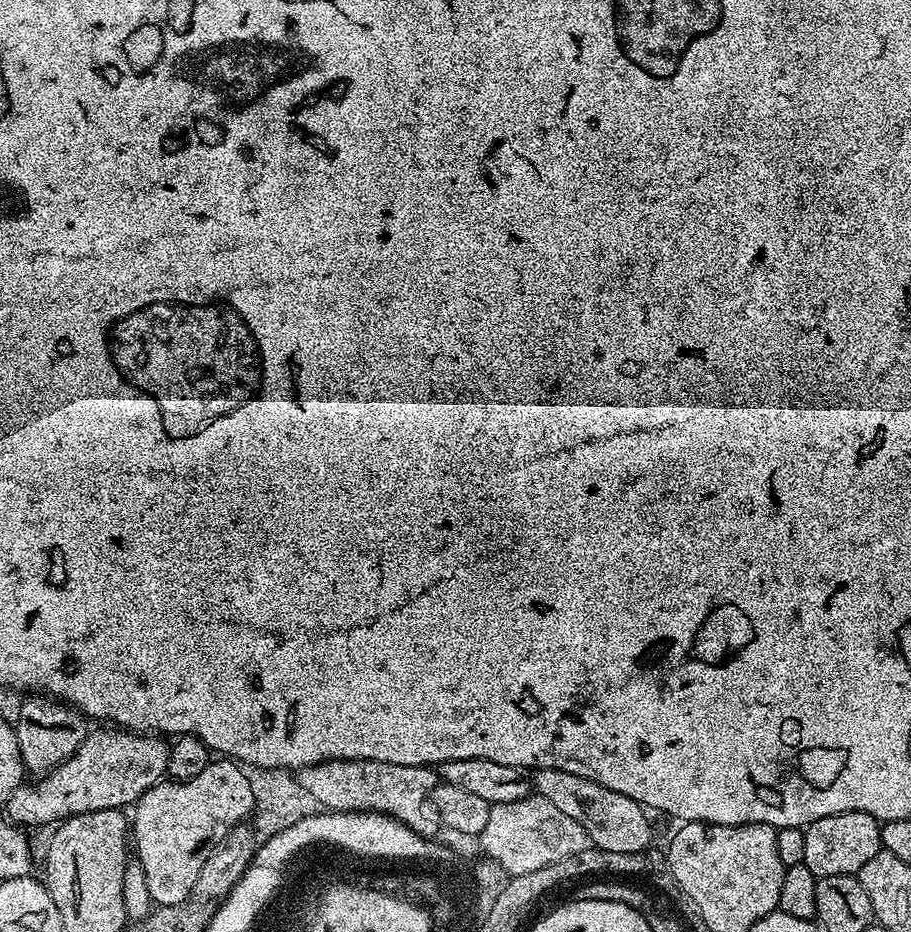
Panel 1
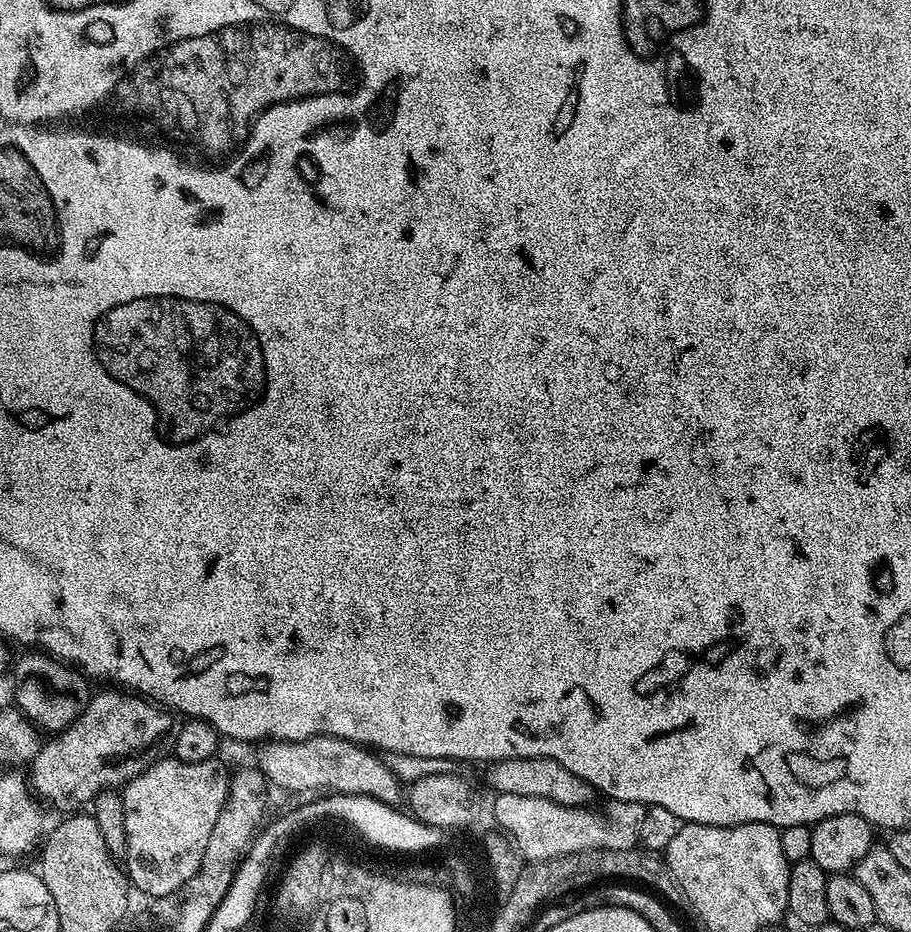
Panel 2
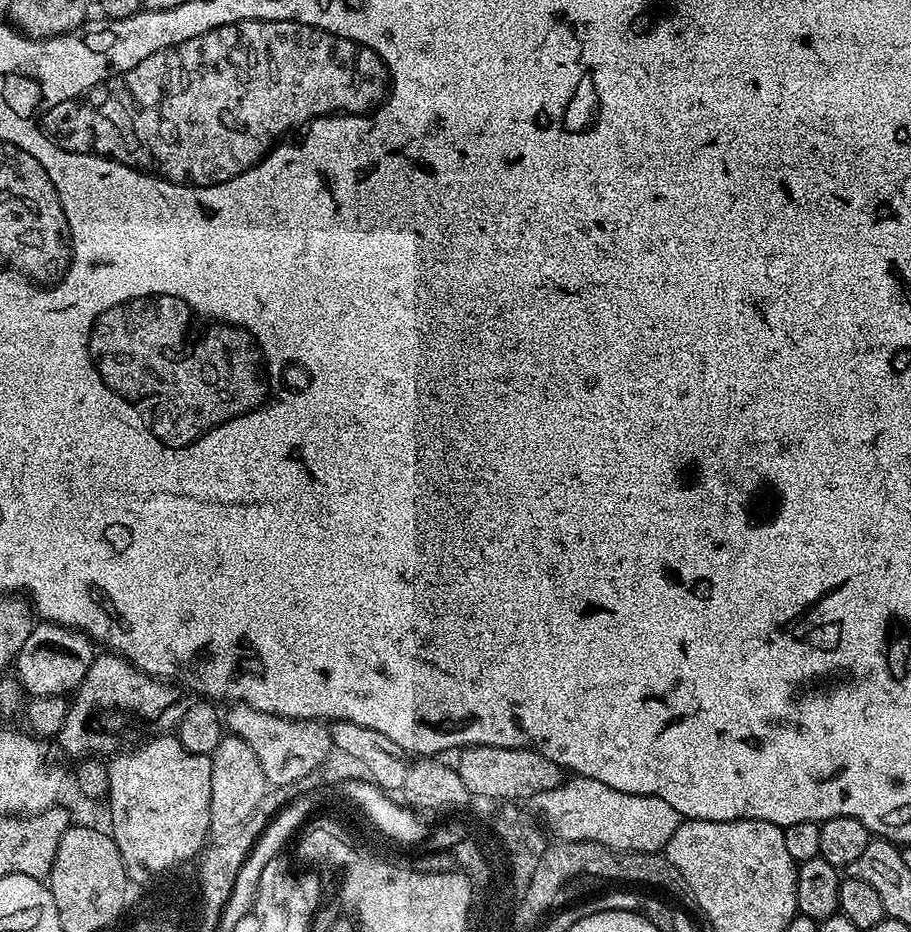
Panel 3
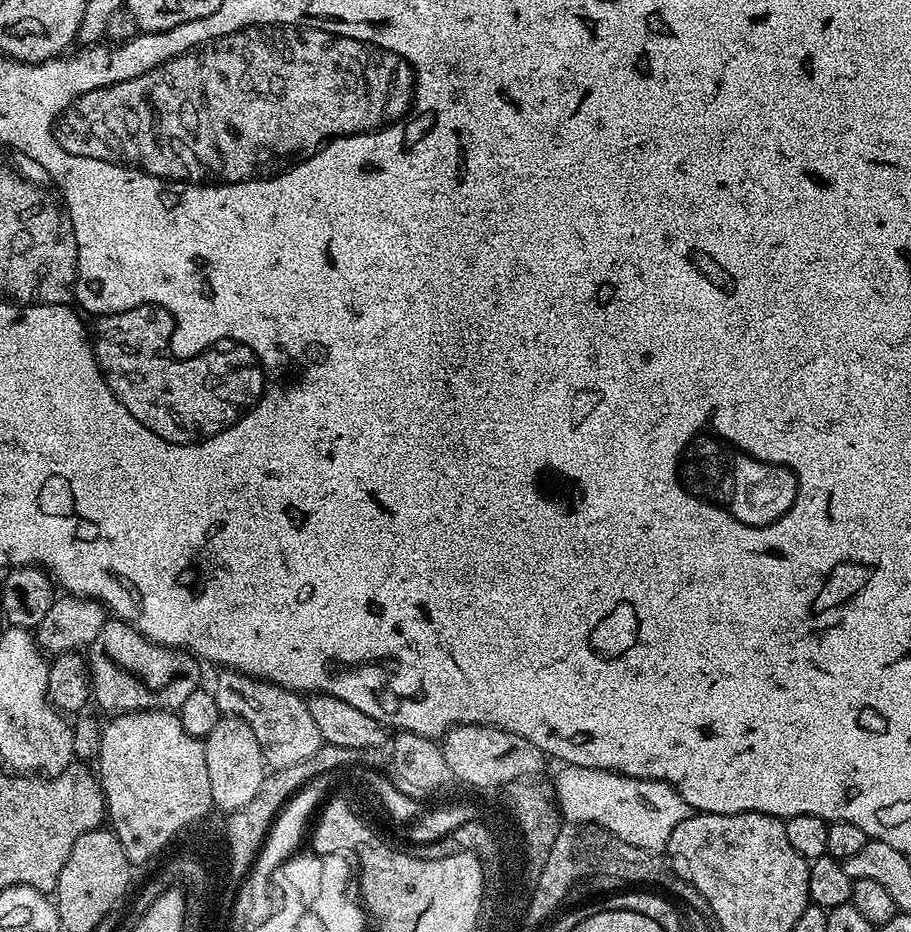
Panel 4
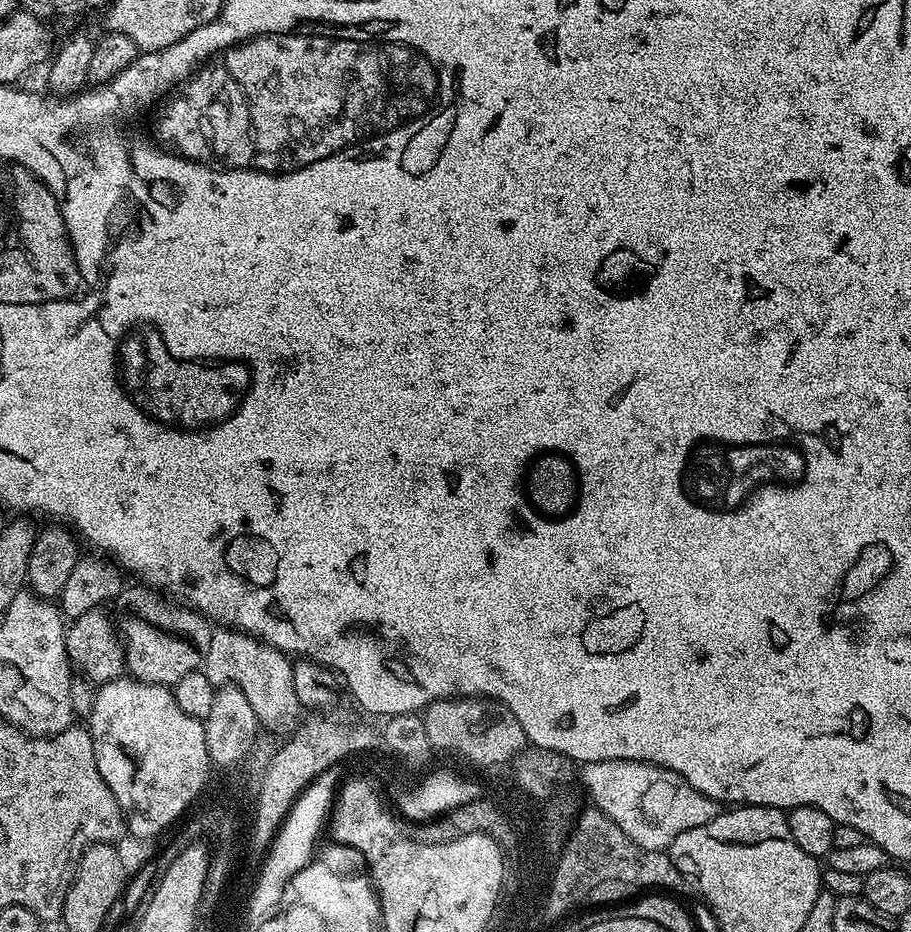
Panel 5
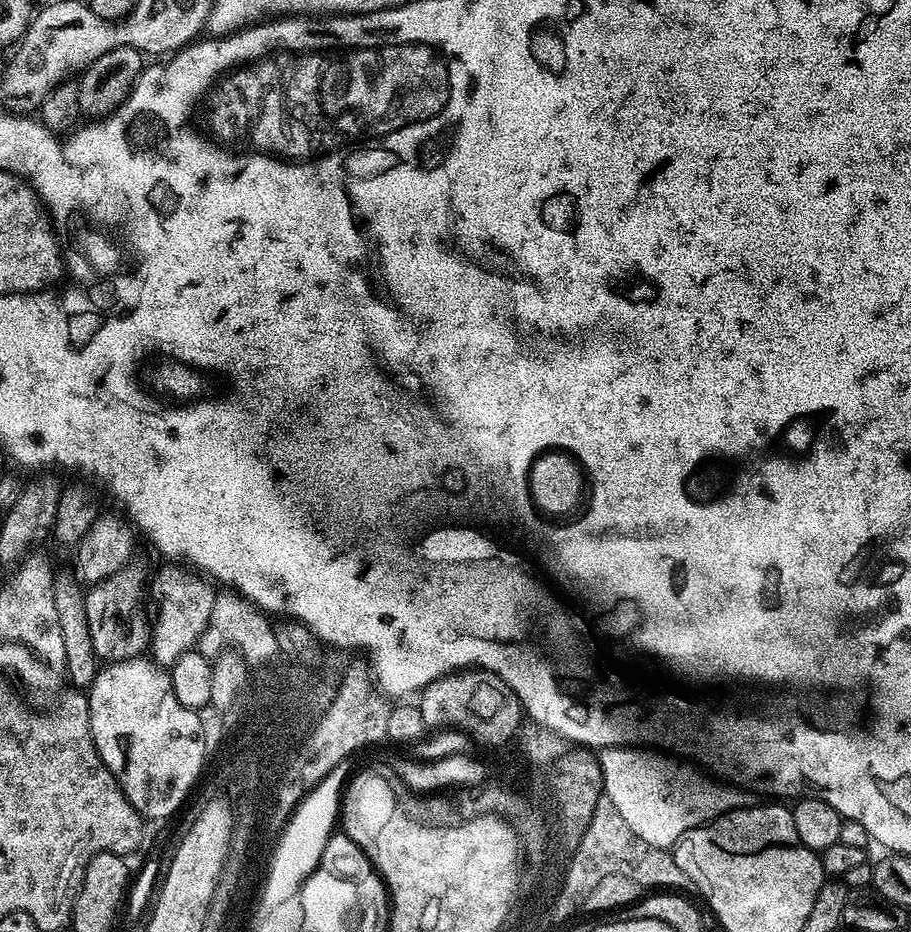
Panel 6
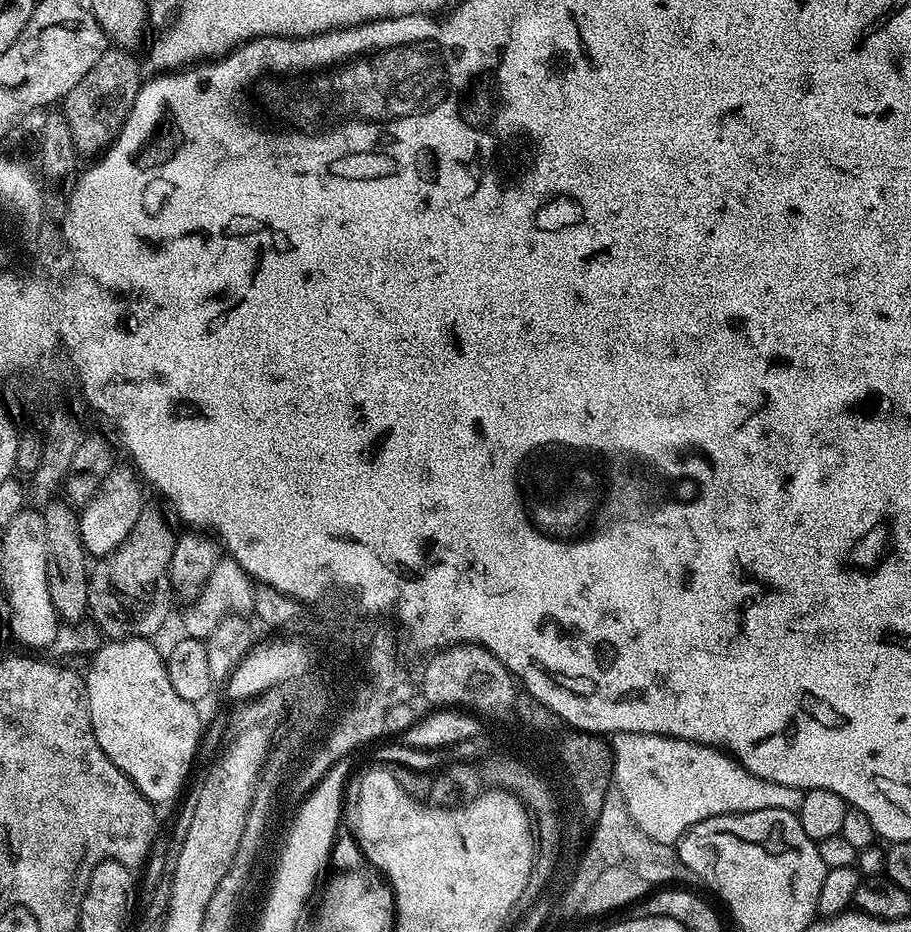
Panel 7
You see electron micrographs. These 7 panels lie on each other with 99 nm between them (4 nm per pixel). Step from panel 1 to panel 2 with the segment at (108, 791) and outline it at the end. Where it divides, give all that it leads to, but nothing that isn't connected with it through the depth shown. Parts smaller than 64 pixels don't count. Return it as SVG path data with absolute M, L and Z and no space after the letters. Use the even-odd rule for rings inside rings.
M124 690L104 691L108 692L100 692L97 696L95 693L89 699L82 714L70 727L41 743L38 754L31 760L27 769L26 779L31 791L49 809L52 807L64 812L60 814L75 813L83 809L80 808L83 804L84 807L91 805L99 792L116 790L128 784L135 776L140 776L150 765L161 759L171 749L176 737L178 720L167 708L161 708L143 696L129 694Z

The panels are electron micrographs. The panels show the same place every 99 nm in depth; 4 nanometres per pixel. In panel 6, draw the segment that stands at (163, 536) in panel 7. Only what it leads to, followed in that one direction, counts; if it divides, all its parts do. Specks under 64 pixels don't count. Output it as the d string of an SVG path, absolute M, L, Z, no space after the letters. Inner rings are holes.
M129 562L104 580L91 585L84 598L90 642L101 661L129 660L149 651L153 625L150 619L149 573L144 573L135 562Z

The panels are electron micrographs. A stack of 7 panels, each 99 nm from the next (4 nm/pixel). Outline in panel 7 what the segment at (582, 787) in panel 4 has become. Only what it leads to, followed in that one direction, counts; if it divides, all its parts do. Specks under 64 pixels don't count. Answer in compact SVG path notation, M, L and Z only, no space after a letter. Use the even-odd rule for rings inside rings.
M613 732L610 745L614 787L622 794L630 818L654 842L675 845L688 829L711 816L735 816L738 812L754 810L790 810L799 813L802 806L804 792L801 789L758 778L729 753L711 748L709 744L679 740L673 736Z

